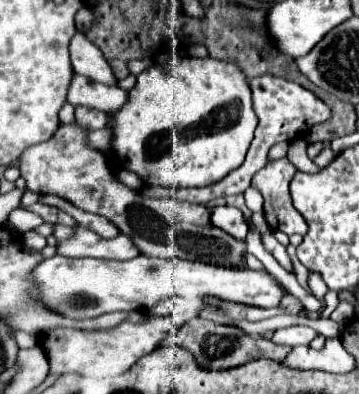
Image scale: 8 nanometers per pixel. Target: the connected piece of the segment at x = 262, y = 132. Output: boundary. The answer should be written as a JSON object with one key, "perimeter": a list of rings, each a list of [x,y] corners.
{"perimeter":[[[261,75],[261,77],[255,77],[251,79],[251,89],[253,89],[253,109],[259,117],[259,125],[257,125],[257,131],[255,131],[255,139],[251,141],[251,147],[249,147],[249,153],[245,157],[245,163],[231,171],[225,179],[213,183],[213,185],[207,185],[207,187],[193,187],[193,189],[163,189],[165,193],[161,195],[161,187],[152,187],[143,185],[139,191],[143,197],[151,197],[151,199],[161,199],[161,197],[167,197],[167,195],[173,195],[173,197],[179,197],[183,201],[189,201],[189,203],[209,203],[217,197],[227,197],[227,195],[237,195],[237,193],[243,193],[249,185],[251,185],[251,179],[257,171],[261,171],[267,163],[267,153],[269,149],[275,145],[275,143],[281,143],[281,141],[293,141],[297,137],[303,137],[307,135],[307,131],[311,131],[311,127],[331,119],[331,109],[319,99],[315,97],[309,89],[293,83],[293,81],[287,81],[283,77],[275,77],[275,75]]]}

